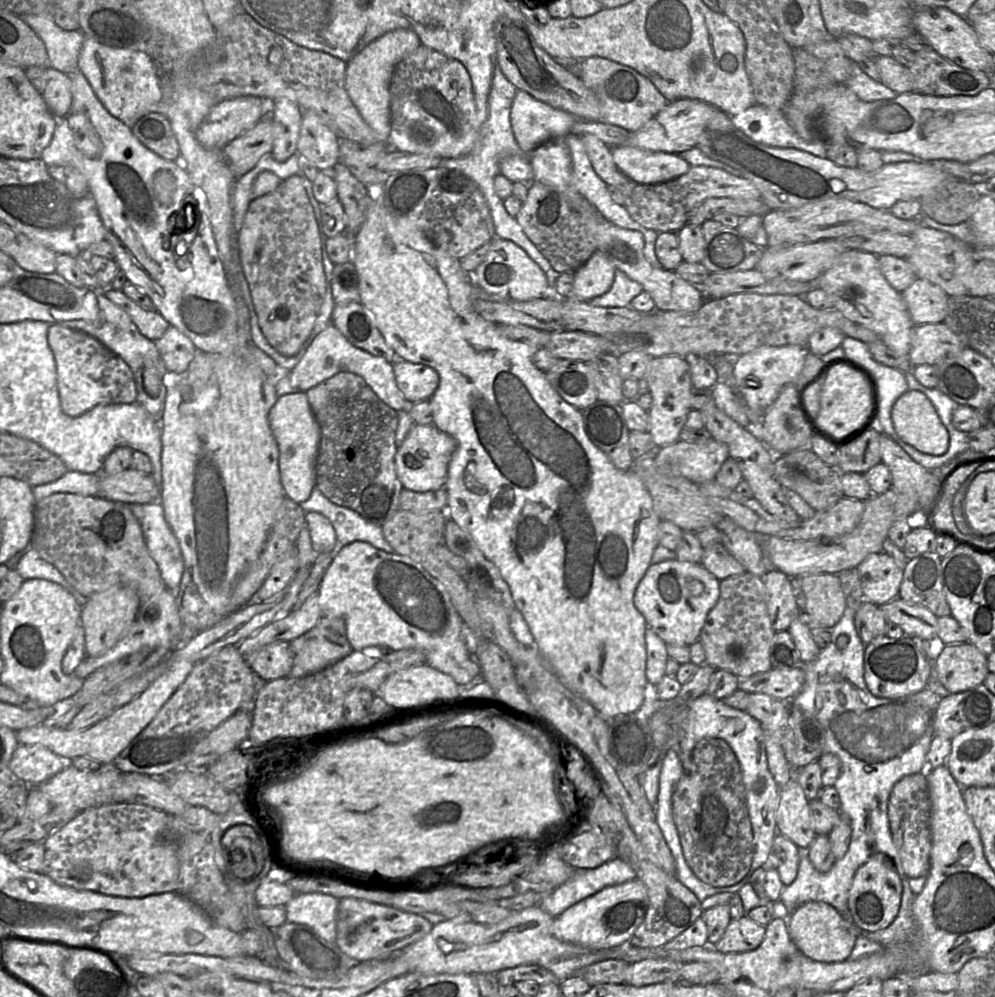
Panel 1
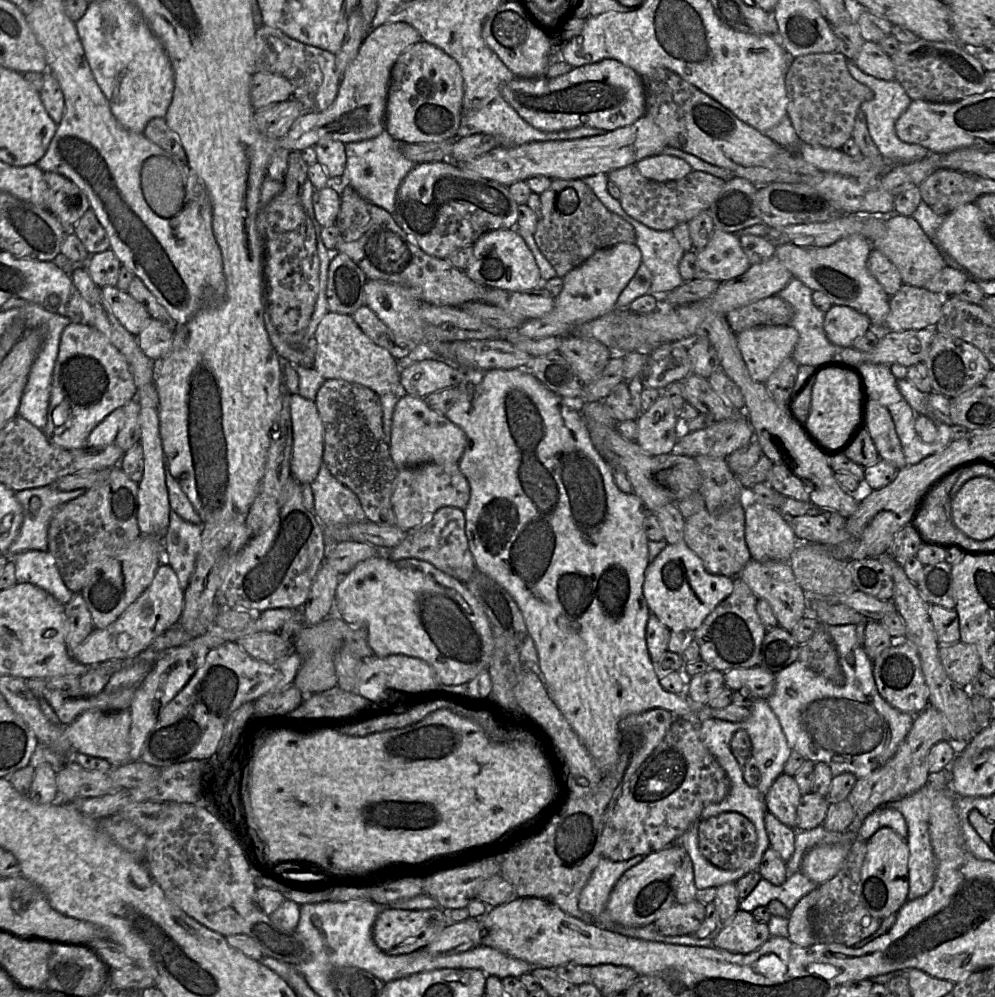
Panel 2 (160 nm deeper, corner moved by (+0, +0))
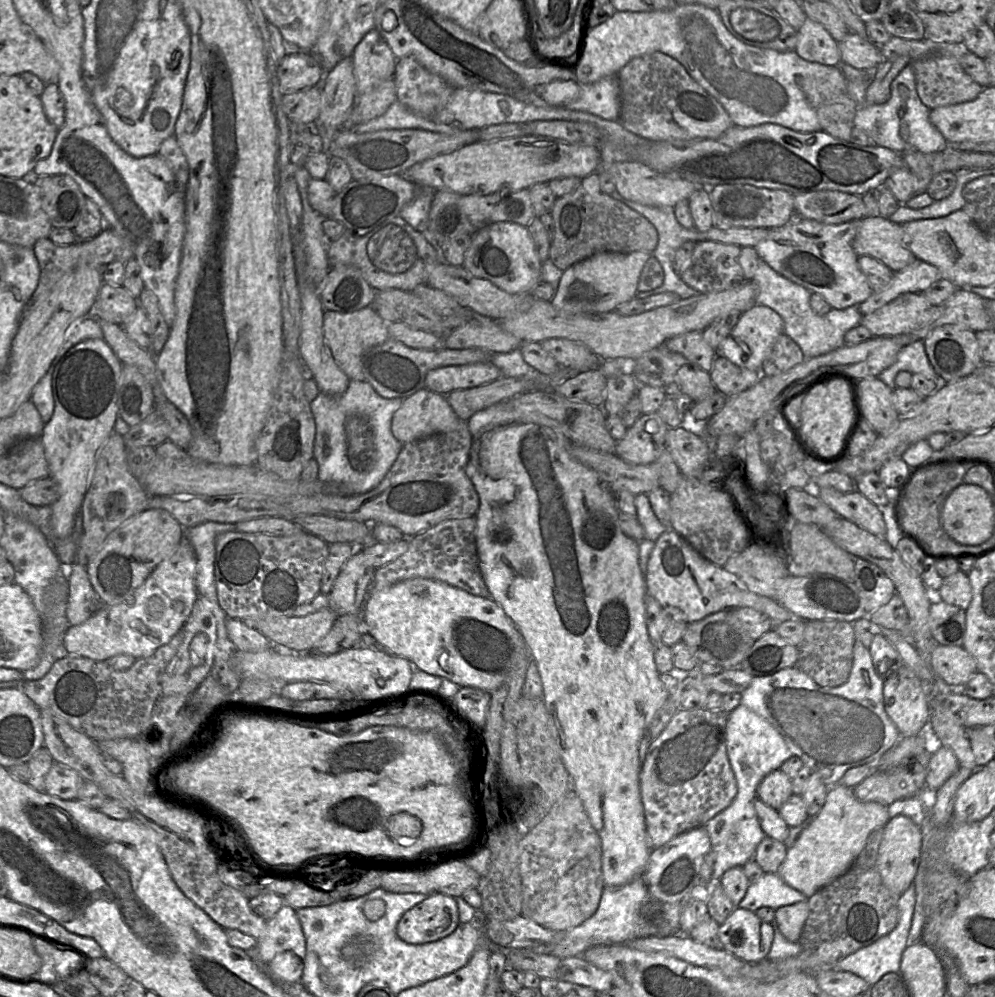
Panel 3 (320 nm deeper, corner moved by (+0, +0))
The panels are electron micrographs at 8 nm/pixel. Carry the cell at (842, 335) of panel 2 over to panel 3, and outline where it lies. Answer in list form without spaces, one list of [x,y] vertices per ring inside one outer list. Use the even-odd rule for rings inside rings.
[[[916,259],[904,269],[895,272],[891,282],[859,305],[862,316],[868,315],[908,292],[924,292],[934,282],[942,279],[939,269],[923,260]]]

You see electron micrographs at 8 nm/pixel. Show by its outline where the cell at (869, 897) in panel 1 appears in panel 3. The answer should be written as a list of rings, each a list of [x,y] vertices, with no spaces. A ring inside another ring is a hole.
[[[897,815],[890,818],[884,826],[884,834],[878,850],[877,866],[884,884],[892,892],[901,896],[913,883],[920,863],[921,845],[921,828],[909,817]]]

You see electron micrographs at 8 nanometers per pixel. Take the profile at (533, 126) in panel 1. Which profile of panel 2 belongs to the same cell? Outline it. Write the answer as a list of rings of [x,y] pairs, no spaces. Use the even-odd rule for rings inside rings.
[[[615,59],[575,67],[558,77],[516,77],[504,83],[500,92],[528,124],[546,132],[578,127],[610,132],[634,123],[646,113],[643,78]]]

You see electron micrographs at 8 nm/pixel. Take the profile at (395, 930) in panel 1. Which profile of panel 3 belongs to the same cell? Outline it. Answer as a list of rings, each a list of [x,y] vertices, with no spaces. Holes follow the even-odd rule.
[[[433,893],[402,915],[396,934],[407,944],[421,945],[447,937],[459,924],[456,898]]]

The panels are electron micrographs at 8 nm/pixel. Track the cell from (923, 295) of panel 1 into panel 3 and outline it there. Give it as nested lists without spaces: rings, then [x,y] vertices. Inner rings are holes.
[[[904,293],[873,313],[862,316],[860,325],[874,336],[908,334],[916,328],[918,318],[931,306],[923,293]]]

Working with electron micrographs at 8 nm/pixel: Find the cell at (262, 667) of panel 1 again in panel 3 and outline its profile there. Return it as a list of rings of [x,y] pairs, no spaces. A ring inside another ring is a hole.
[[[228,617],[226,629],[231,642],[237,650],[259,652],[273,645],[267,636],[257,629],[248,626],[241,619]]]

